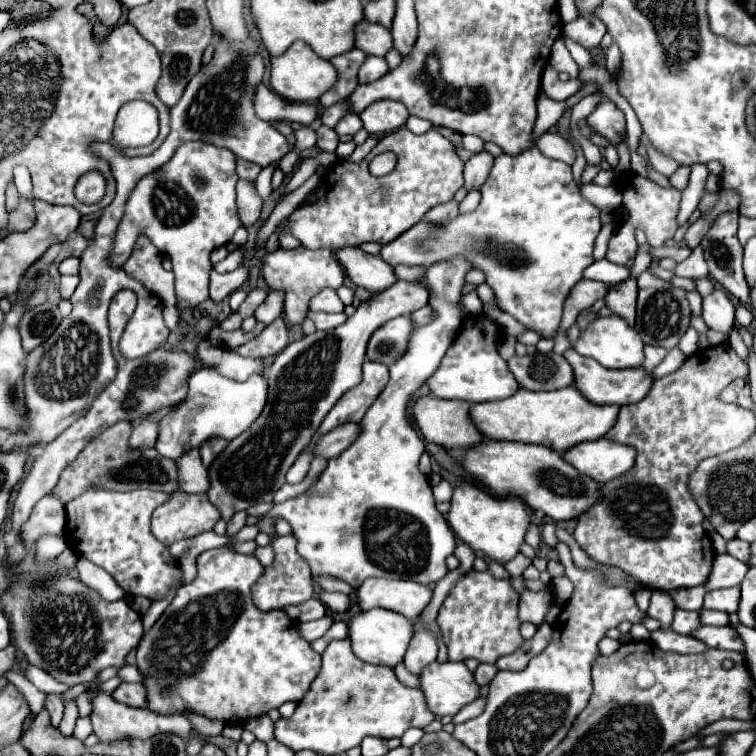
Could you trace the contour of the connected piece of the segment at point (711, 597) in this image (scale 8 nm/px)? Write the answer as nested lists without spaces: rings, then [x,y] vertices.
[[[739,587],[729,589],[715,589],[705,593],[705,609],[719,609],[725,613],[735,613],[739,605]]]

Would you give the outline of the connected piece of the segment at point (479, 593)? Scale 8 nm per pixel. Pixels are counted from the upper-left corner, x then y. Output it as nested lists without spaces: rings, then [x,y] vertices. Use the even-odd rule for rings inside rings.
[[[469,571],[467,575],[463,575],[459,583],[451,589],[447,599],[443,601],[437,617],[437,623],[443,633],[443,641],[447,645],[449,661],[465,661],[469,657],[475,657],[481,663],[495,663],[499,657],[517,651],[523,643],[523,637],[519,635],[517,603],[519,603],[519,593],[511,587],[509,579],[495,579],[489,571],[483,571],[483,573]]]

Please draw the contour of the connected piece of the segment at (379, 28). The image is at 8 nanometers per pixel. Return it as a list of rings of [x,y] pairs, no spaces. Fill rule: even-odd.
[[[361,21],[355,31],[357,31],[355,47],[359,47],[361,51],[365,51],[367,55],[385,57],[387,51],[393,47],[391,31],[385,29],[383,25],[375,25],[375,23],[369,23],[369,21]]]

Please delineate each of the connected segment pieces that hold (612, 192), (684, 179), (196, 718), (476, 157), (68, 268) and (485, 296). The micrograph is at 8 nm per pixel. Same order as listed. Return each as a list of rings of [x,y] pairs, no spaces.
[[[583,185],[581,187],[581,193],[587,201],[593,201],[595,207],[599,207],[601,211],[603,209],[619,209],[621,207],[621,195],[617,193],[619,189],[615,185],[609,185],[609,187],[599,187],[599,185]]]
[[[679,167],[679,169],[669,177],[671,187],[675,187],[675,189],[683,191],[683,189],[687,187],[687,183],[689,183],[689,173],[691,173],[691,169],[689,169],[689,167]]]
[[[193,711],[183,713],[183,715],[187,715],[189,721],[191,721],[191,725],[193,725],[201,735],[205,735],[205,737],[209,737],[209,735],[221,735],[221,731],[223,731],[223,727],[225,727],[225,723],[207,719],[207,717],[203,717],[203,715],[199,715],[199,713],[193,713]]]
[[[483,151],[473,154],[464,164],[464,186],[469,191],[472,189],[479,190],[486,181],[493,164],[494,157],[489,152]]]
[[[69,257],[59,265],[61,275],[77,275],[79,273],[79,257]]]
[[[486,283],[479,285],[476,290],[479,298],[484,304],[498,306],[493,290]]]

